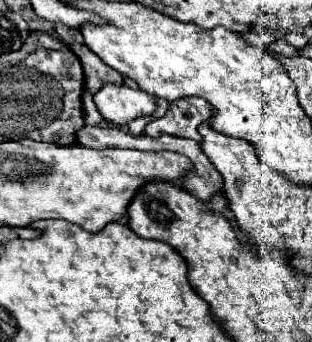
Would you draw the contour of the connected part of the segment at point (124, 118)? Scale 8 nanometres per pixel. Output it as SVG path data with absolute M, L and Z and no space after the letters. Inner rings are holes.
M103 85L99 93L93 97L99 113L103 115L105 121L113 125L127 125L129 121L143 117L143 115L153 115L155 111L155 97L145 93L145 91L135 91L121 85Z

